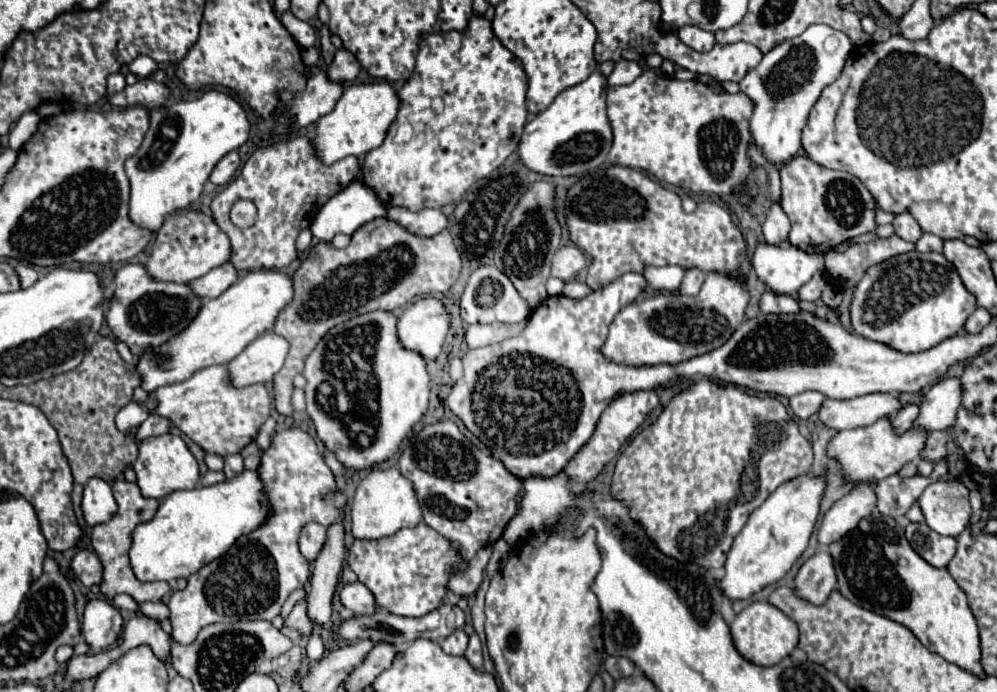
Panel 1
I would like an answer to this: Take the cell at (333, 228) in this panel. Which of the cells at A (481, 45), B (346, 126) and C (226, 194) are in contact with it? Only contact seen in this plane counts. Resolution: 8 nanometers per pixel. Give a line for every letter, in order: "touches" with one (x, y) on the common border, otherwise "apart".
A: touches (373, 190)
B: apart
C: touches (331, 197)

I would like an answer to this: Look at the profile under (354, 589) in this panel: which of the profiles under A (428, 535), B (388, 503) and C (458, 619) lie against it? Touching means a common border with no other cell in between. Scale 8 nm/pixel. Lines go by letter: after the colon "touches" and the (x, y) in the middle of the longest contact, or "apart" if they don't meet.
A: touches (370, 592)
B: apart
C: touches (367, 613)

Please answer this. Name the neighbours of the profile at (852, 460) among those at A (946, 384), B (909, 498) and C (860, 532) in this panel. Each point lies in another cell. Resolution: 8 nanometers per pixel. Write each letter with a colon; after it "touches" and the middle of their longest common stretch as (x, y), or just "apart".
A: touches (922, 428)
B: touches (886, 477)
C: apart

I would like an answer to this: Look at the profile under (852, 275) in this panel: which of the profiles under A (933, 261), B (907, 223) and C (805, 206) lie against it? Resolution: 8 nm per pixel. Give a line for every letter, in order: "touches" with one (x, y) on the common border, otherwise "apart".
A: touches (881, 261)
B: touches (902, 238)
C: touches (886, 236)

